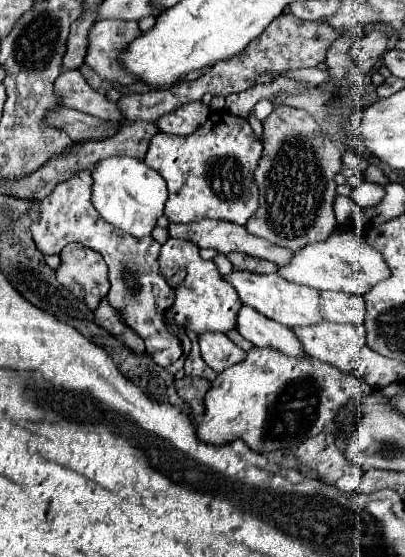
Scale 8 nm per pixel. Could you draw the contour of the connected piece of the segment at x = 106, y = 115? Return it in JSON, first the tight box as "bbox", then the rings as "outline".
{"bbox":[55,69,123,121],"outline":[[[79,69],[63,71],[55,81],[55,93],[63,99],[65,107],[83,111],[87,115],[93,115],[105,121],[123,119],[123,113],[119,111],[117,103],[111,103],[105,99],[105,95],[93,91],[87,85],[87,81],[83,81],[83,75],[79,73]]]}

